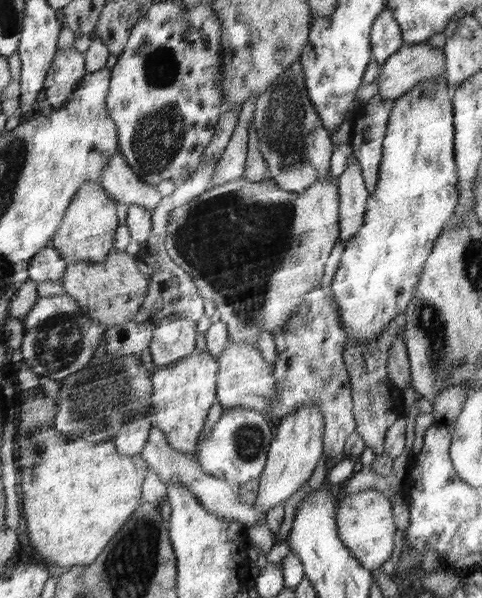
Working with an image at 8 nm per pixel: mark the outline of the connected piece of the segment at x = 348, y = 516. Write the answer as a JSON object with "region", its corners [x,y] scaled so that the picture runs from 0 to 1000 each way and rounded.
{"region":[[[757,818],[741,826],[714,829],[699,860],[703,898],[720,918],[761,953],[774,957],[811,933],[820,920],[820,866],[815,846],[795,823],[780,818]]]}

